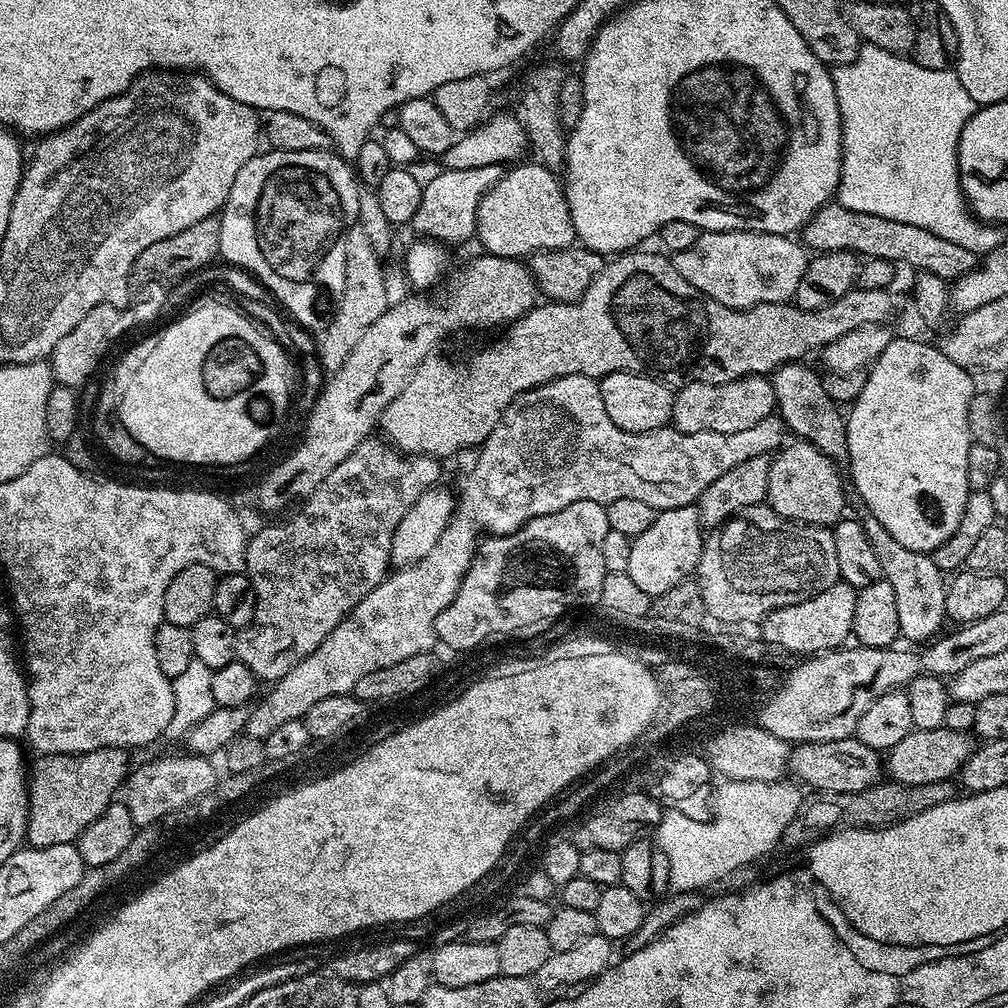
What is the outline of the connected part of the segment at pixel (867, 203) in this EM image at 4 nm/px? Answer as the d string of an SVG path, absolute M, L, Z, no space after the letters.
M864 44L854 62L846 62L842 66L831 69L834 82L834 94L838 98L840 111L840 129L842 130L842 170L840 184L836 188L835 203L846 206L846 210L854 210L862 214L878 214L878 218L894 218L894 222L910 222L910 226L922 226L922 230L930 230L930 234L938 234L938 238L950 238L950 242L958 242L958 246L966 246L966 250L977 254L987 254L995 250L999 244L1005 243L1004 228L993 226L985 221L976 219L966 207L964 191L960 189L960 171L958 170L958 142L962 134L962 126L974 113L977 105L970 94L966 94L958 74L952 68L930 70L926 66L916 63L915 59L907 55L882 50L873 44Z

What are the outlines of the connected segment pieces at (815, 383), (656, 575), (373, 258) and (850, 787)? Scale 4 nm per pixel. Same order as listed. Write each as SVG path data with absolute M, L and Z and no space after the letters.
M793 362L783 364L781 368L771 373L770 379L772 389L776 395L775 411L781 420L784 421L785 429L793 432L793 437L802 439L812 444L822 454L826 454L837 462L844 462L848 459L848 447L846 446L846 416L841 405L826 394L821 373L807 368L807 363Z
M687 504L681 508L657 511L654 522L650 522L650 530L632 541L630 566L627 570L630 578L634 578L638 590L646 590L648 596L660 596L670 590L670 586L678 586L695 573L705 539L706 532L700 523L699 507Z
M357 223L348 231L346 242L346 286L342 298L336 301L336 310L332 313L332 321L318 340L318 355L320 366L325 373L331 374L338 371L350 358L354 346L358 346L362 334L382 318L382 314L390 307L388 300L388 284L384 281L384 268L380 265L381 253L370 246L370 241Z
M857 738L795 745L788 754L788 767L791 775L796 775L795 779L801 785L809 784L810 787L817 788L815 791L820 794L861 792L873 788L882 780L881 753L864 745Z

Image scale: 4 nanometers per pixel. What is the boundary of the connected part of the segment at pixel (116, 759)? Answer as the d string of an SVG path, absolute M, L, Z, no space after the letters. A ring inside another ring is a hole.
M103 748L82 754L37 755L26 776L27 843L34 848L45 848L75 842L82 830L117 799L130 772L128 756L122 748Z

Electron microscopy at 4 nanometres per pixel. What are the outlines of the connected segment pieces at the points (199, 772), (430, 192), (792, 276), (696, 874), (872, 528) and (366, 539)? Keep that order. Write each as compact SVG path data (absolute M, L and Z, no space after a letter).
M183 754L184 756L164 756L161 760L152 760L141 768L133 767L126 780L126 787L122 792L122 803L130 810L130 818L136 824L137 829L159 825L159 820L168 820L174 814L174 810L182 810L190 802L202 798L216 784L218 771L212 765L213 761L206 756L195 754Z
M501 165L478 166L478 170L450 170L444 168L437 176L426 180L422 190L422 202L418 202L418 214L410 225L417 237L427 238L441 246L464 244L476 234L478 202L499 182Z
M701 231L698 242L687 250L675 253L671 257L674 270L702 294L722 302L722 306L731 308L753 308L759 304L787 304L795 297L798 282L806 274L810 259L803 243L792 236L779 236L765 232L706 232Z
M781 778L770 782L730 780L721 783L721 788L717 787L714 792L713 818L706 822L694 822L677 810L665 811L660 817L660 825L654 830L654 843L662 850L662 854L666 854L666 862L670 862L671 887L677 893L699 893L700 888L708 888L726 879L731 872L762 859L775 844L779 845L783 841L786 826L790 826L802 803L801 789L795 783L787 784L786 781Z
M868 514L863 517L862 523L866 538L870 538L870 546L874 546L874 554L878 554L883 579L888 580L890 586L894 586L894 603L898 606L901 637L905 641L913 640L908 641L913 645L923 645L931 641L945 627L943 624L946 624L948 589L945 573L940 572L938 566L934 566L929 553L906 550L906 546L902 546L902 542L898 542L898 538L894 538L894 534L890 534L890 530L886 530L882 522L878 522L878 518Z
M369 438L361 442L346 459L338 462L338 466L334 466L334 470L330 470L330 474L326 474L323 482L309 494L307 500L303 501L301 508L304 509L301 510L300 516L292 516L289 520L282 521L281 524L268 524L265 528L258 529L256 533L253 531L249 535L244 566L248 581L254 586L256 609L254 610L254 618L249 624L237 631L236 659L241 660L246 666L250 666L257 681L275 682L281 680L286 674L290 674L290 670L294 670L294 666L298 666L298 662L302 662L302 658L314 654L314 650L318 650L318 646L322 642L326 642L330 630L334 630L334 626L341 624L350 614L350 610L354 610L354 606L358 606L358 602L362 602L362 598L366 598L366 594L370 594L370 590L377 588L383 582L384 577L389 575L392 564L390 546L394 542L394 530L398 530L398 522L402 522L402 518L406 518L406 510L410 510L410 506L414 506L414 502L418 502L420 495L427 488L437 487L441 483L440 464L441 461L437 457L409 456L396 451L391 444L383 439Z

